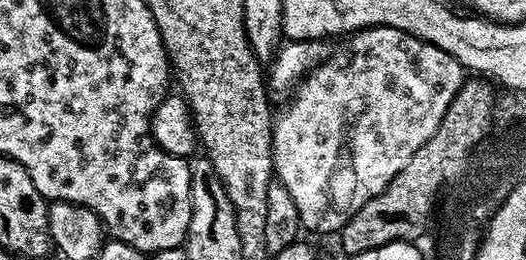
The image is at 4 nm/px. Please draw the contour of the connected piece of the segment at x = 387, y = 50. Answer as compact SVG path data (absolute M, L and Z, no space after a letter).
M375 25L372 29L362 29L352 34L346 41L349 42L338 53L336 50L332 56L302 77L296 88L292 90L293 98L290 99L289 106L281 114L278 112L273 122L273 171L276 180L287 189L291 199L294 200L302 226L306 230L314 229L317 233L336 234L344 225L348 225L350 219L363 207L363 203L367 203L387 188L391 179L395 179L395 175L403 171L411 155L415 155L415 151L419 151L419 147L423 147L423 143L427 143L431 135L435 135L447 107L451 107L463 84L463 70L457 60L447 55L447 51L443 51L438 45L427 43L409 33L386 25Z

